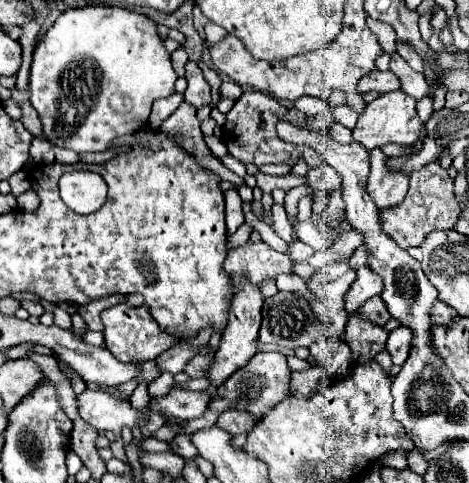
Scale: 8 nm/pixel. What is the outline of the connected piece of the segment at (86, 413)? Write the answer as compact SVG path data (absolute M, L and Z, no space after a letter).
M86 388L80 396L76 396L76 406L80 418L100 432L112 430L118 436L122 426L130 428L134 428L134 424L138 424L138 428L144 426L144 416L136 412L130 406L130 402L120 402L98 390Z

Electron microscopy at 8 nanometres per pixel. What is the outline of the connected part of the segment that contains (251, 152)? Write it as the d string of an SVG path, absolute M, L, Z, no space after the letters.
M244 92L236 100L234 108L226 114L226 118L228 118L228 122L222 128L222 140L228 148L228 152L244 164L252 162L256 166L262 166L262 164L282 164L282 162L286 162L286 164L294 166L294 162L298 158L304 158L306 164L310 168L314 168L316 164L320 164L324 160L314 148L302 146L300 152L294 152L294 144L282 142L278 138L278 134L276 134L276 122L278 120L288 120L294 126L302 126L308 116L304 116L302 112L298 112L294 108L282 108L274 98L270 98L262 92Z

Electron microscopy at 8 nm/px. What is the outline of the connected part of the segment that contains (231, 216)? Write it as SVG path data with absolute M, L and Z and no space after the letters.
M234 188L226 190L224 196L226 196L226 226L228 226L228 234L234 234L238 230L238 226L244 222L242 200L240 200L240 194Z

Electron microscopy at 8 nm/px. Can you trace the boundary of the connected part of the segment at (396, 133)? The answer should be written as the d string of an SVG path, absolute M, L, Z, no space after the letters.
M394 90L394 92L382 94L380 98L376 98L374 102L366 106L366 110L362 112L362 116L356 122L356 128L352 130L352 136L358 144L364 144L368 150L374 150L390 142L402 144L402 146L414 144L416 140L420 140L420 128L422 124L416 114L416 100L402 90Z

